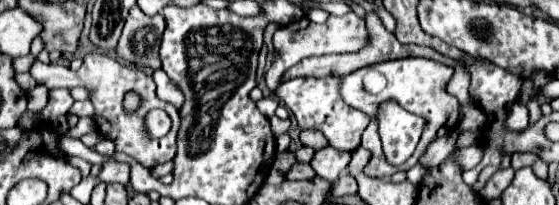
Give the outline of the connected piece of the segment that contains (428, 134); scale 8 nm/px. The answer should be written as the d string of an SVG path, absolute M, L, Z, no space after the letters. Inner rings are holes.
M402 58L402 60L388 60L388 62L382 62L382 64L372 64L372 66L360 68L360 70L356 70L356 72L352 72L352 74L348 74L340 80L342 100L370 116L370 124L366 126L366 130L362 134L362 148L370 150L372 158L364 166L364 174L386 180L400 170L410 170L418 162L418 158L426 150L426 146L434 138L446 134L446 132L438 132L440 128L446 128L450 132L458 126L460 106L454 106L452 96L446 92L446 84L452 78L452 74L454 74L452 68L448 68L440 62L432 62L432 60L426 60L426 58ZM388 100L398 102L404 110L408 110L416 116L422 116L426 120L426 126L424 126L424 132L422 132L422 142L418 142L414 154L400 166L392 166L392 164L386 162L384 152L382 152L382 144L380 144L380 134L378 134L378 108L380 108L382 102L388 102Z

